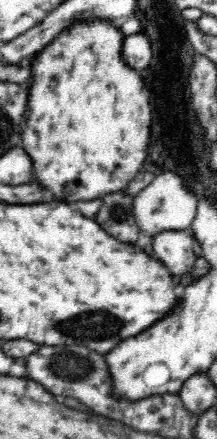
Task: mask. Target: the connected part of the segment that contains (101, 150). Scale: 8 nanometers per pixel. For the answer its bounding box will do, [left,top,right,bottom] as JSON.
[21,20,152,202]

